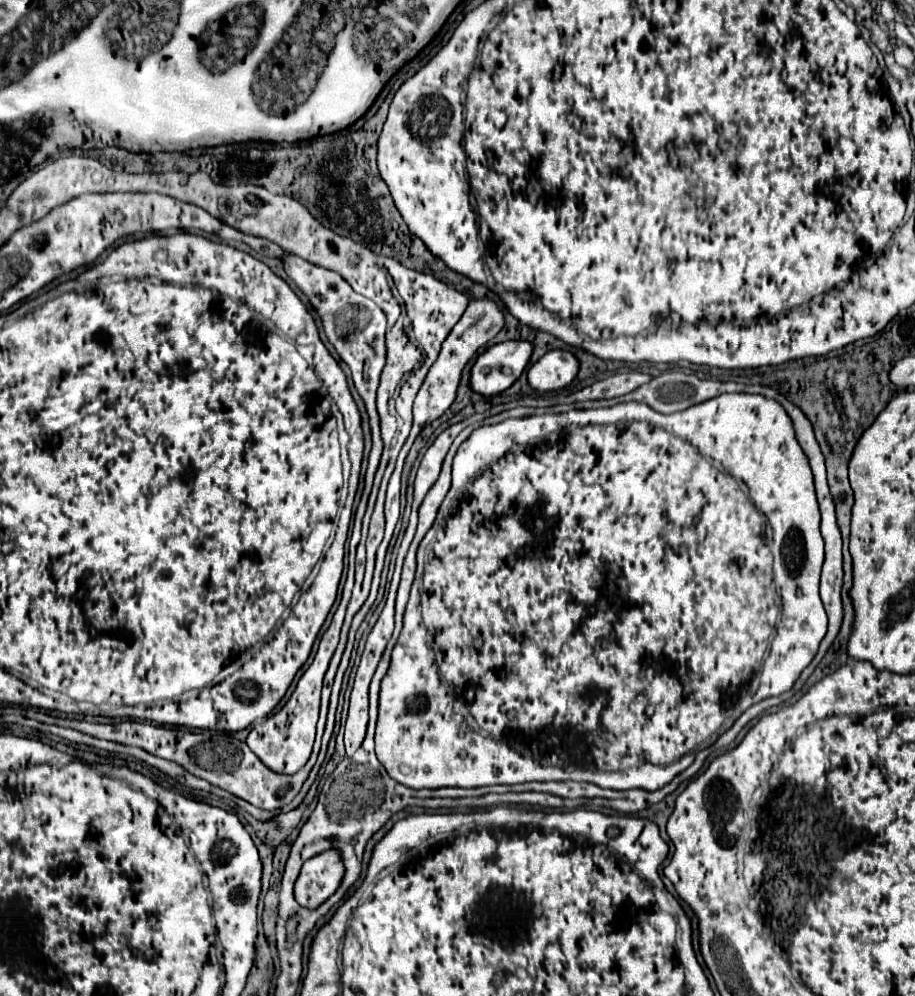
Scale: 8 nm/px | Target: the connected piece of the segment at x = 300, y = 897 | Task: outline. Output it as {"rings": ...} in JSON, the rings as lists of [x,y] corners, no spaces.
{"rings":[[[324,850],[310,858],[296,880],[296,902],[304,908],[324,904],[344,880],[344,862],[340,850]]]}

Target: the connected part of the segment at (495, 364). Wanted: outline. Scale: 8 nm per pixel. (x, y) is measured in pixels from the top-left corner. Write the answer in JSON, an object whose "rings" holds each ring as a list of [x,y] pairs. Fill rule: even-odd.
{"rings":[[[510,340],[490,346],[472,366],[472,390],[494,396],[510,388],[530,364],[532,350],[534,344],[528,340]]]}

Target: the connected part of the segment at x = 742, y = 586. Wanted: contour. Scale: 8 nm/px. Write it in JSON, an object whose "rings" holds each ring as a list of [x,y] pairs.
{"rings":[[[720,394],[708,402],[696,404],[684,412],[674,412],[674,414],[660,414],[660,412],[654,412],[650,406],[640,404],[640,402],[628,402],[628,404],[616,404],[616,406],[607,408],[596,408],[596,410],[568,410],[562,414],[508,418],[508,420],[494,424],[494,426],[480,426],[470,434],[468,440],[464,440],[460,444],[460,448],[454,456],[452,488],[446,494],[446,498],[438,510],[436,522],[431,529],[436,529],[436,534],[435,531],[429,530],[417,550],[415,580],[404,612],[402,631],[394,650],[392,650],[390,668],[388,668],[388,672],[380,684],[380,706],[378,706],[378,724],[376,724],[378,760],[382,762],[386,772],[396,782],[400,782],[408,788],[416,788],[416,790],[418,788],[478,788],[478,786],[496,786],[496,784],[576,780],[576,782],[592,782],[600,788],[610,788],[610,790],[641,788],[647,791],[656,791],[671,782],[672,778],[676,774],[680,774],[684,768],[688,768],[694,762],[694,756],[698,750],[704,750],[716,742],[720,732],[724,732],[724,716],[726,716],[726,724],[730,728],[736,722],[736,718],[742,714],[744,708],[748,708],[748,706],[752,706],[764,698],[778,696],[789,691],[798,680],[798,676],[802,674],[802,670],[816,656],[818,644],[826,634],[826,612],[824,612],[822,600],[818,596],[820,568],[824,562],[824,540],[820,534],[820,512],[818,512],[818,502],[816,502],[816,492],[814,492],[814,482],[812,482],[812,470],[808,464],[808,456],[804,454],[804,450],[796,438],[794,424],[786,416],[784,406],[780,406],[780,402],[764,398],[764,396]]]}

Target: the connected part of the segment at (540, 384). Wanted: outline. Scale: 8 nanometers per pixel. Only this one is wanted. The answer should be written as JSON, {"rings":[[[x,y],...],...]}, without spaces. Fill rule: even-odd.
{"rings":[[[550,350],[528,370],[528,384],[540,392],[566,388],[578,374],[580,362],[568,350]]]}

